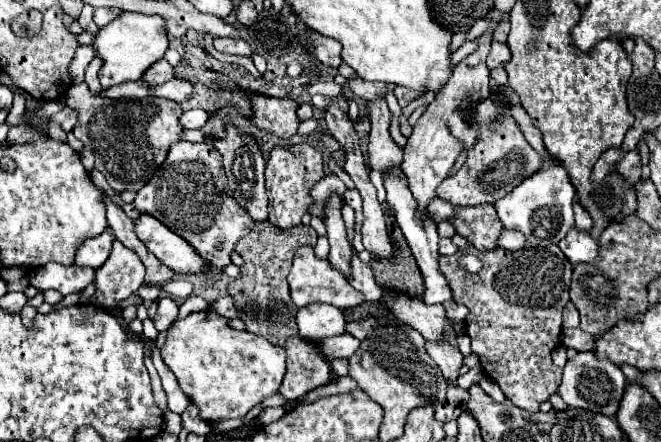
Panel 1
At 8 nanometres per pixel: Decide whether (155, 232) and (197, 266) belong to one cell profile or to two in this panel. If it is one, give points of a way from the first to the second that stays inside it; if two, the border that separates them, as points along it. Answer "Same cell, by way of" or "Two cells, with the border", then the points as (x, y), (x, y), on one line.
Same cell, by way of (175, 249)

